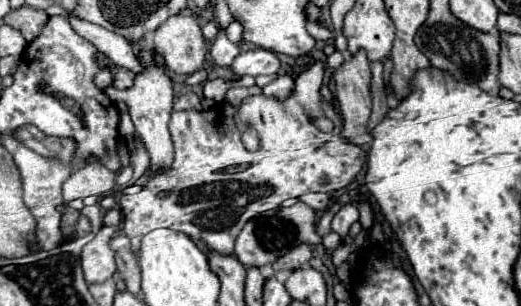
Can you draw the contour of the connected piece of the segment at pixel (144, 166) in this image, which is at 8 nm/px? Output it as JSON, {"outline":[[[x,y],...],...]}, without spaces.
{"outline":[[[136,138],[126,140],[126,148],[128,148],[128,154],[130,154],[130,164],[132,164],[132,168],[134,168],[134,176],[132,176],[132,180],[128,182],[128,186],[130,186],[130,184],[134,184],[134,182],[148,170],[150,158],[148,158],[148,152],[146,152],[146,148],[142,146],[142,142],[138,142]]]}

